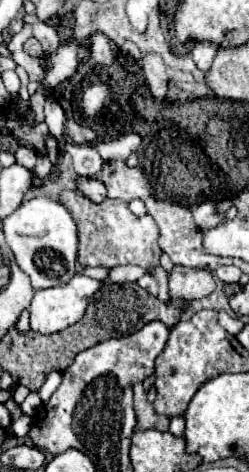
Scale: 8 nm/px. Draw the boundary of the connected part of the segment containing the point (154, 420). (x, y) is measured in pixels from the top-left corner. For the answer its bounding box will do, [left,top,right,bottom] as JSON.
[134,383,170,431]

